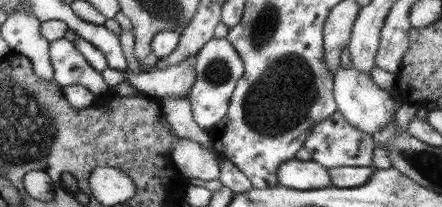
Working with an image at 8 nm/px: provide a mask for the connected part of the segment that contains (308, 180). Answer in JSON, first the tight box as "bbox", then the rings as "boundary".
{"bbox":[276,158,332,191],"boundary":[[[293,158],[288,162],[282,163],[276,174],[278,185],[292,190],[313,191],[332,186],[327,170],[323,166],[320,166],[319,164],[316,164],[310,160],[302,162]]]}

